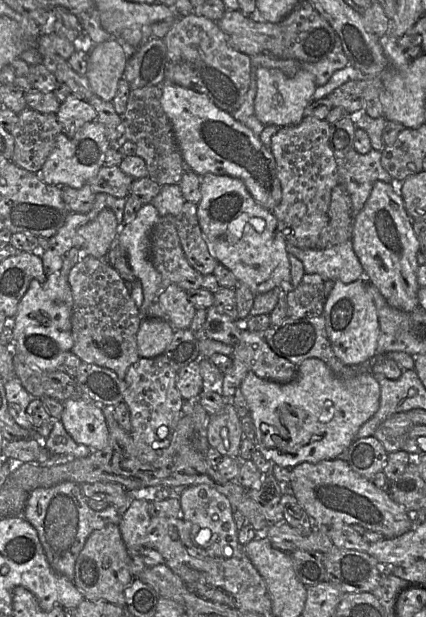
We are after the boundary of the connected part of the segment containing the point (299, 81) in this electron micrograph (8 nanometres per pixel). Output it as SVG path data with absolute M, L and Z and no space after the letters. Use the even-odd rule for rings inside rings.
M258 67L255 69L255 78L257 92L254 99L254 113L262 124L286 127L302 120L317 87L312 73L299 70L294 76L289 77L278 69Z

